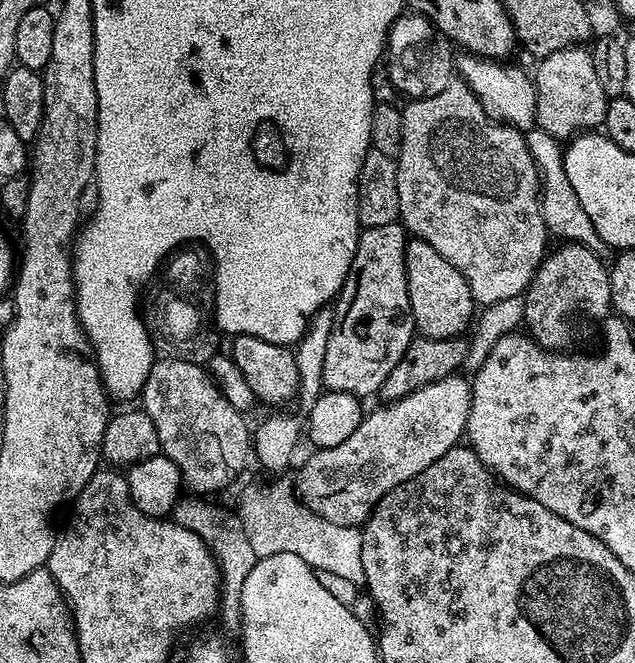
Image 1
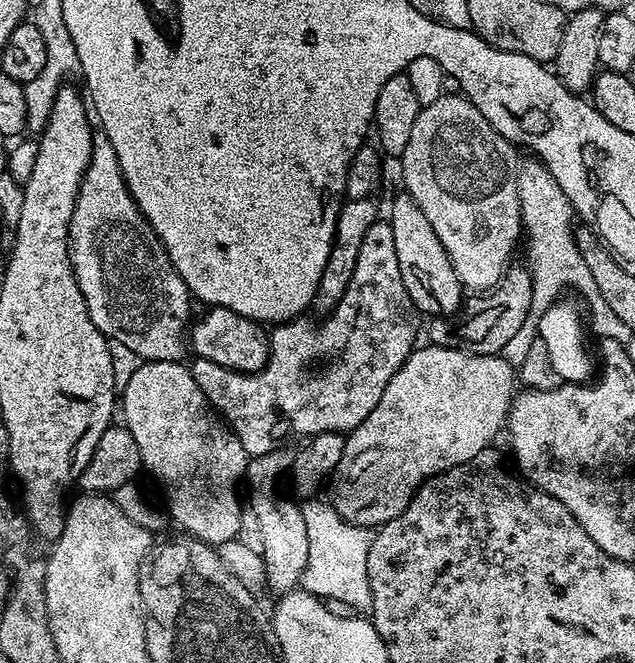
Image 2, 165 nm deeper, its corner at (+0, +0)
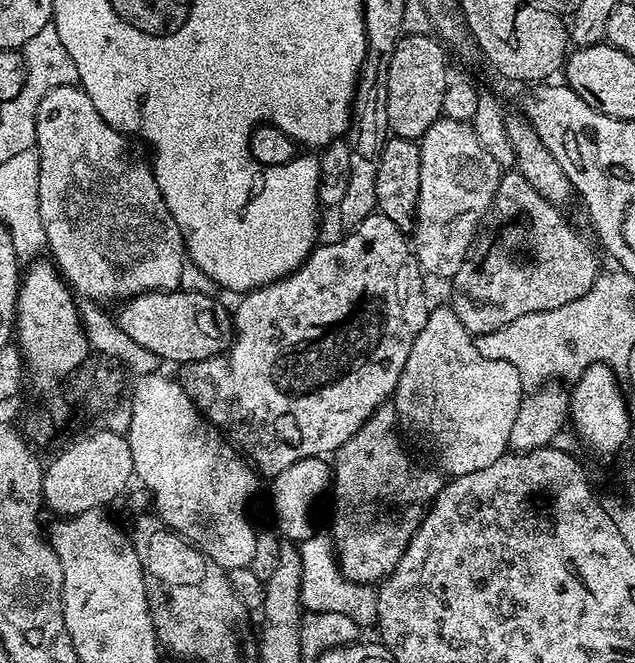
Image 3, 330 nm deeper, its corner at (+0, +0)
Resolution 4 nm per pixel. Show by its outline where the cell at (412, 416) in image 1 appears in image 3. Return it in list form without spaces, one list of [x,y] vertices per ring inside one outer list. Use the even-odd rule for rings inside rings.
[[[444,306],[429,311],[426,326],[414,338],[410,358],[398,378],[394,403],[397,421],[425,436],[436,447],[439,467],[453,477],[474,474],[509,451],[510,430],[525,395],[518,370],[510,362],[491,360],[480,353],[474,337],[458,322],[458,314]]]

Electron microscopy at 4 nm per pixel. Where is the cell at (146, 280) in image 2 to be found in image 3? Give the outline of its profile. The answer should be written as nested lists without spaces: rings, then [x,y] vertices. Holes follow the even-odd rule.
[[[79,86],[50,90],[50,94],[42,98],[42,106],[38,106],[35,147],[38,158],[41,160],[38,177],[38,205],[41,211],[41,225],[45,227],[46,232],[47,251],[69,287],[79,297],[88,298],[99,304],[108,304],[106,302],[112,302],[115,298],[123,302],[147,291],[175,291],[181,285],[179,283],[182,280],[184,264],[186,265],[184,235],[180,232],[178,222],[174,222],[174,214],[170,214],[162,198],[162,190],[158,190],[158,182],[152,173],[151,163],[147,159],[139,160],[131,143],[133,144],[133,141],[125,133],[110,126],[106,118],[102,118],[102,114],[94,110],[94,102],[90,102],[90,98]]]

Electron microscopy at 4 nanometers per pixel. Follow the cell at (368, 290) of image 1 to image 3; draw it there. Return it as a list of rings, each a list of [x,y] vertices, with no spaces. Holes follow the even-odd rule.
[[[377,210],[366,217],[357,228],[345,231],[343,234],[345,236],[333,244],[321,243],[313,247],[312,253],[290,275],[283,276],[281,280],[276,280],[272,284],[256,288],[252,292],[243,293],[239,297],[240,305],[237,306],[236,312],[234,308],[234,339],[228,351],[221,352],[214,358],[183,365],[179,369],[180,384],[194,402],[194,406],[209,424],[219,428],[247,457],[261,477],[274,477],[282,470],[286,470],[286,466],[302,458],[327,457],[329,454],[335,454],[368,421],[374,410],[389,403],[398,386],[398,378],[406,366],[406,358],[410,358],[410,346],[414,346],[414,338],[418,338],[422,326],[426,326],[426,318],[430,311],[428,296],[424,293],[426,276],[416,260],[416,253],[406,233],[398,226],[394,226],[390,218],[386,218]]]

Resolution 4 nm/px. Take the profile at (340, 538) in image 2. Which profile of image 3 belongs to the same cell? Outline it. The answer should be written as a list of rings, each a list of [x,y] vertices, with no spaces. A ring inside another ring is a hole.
[[[314,534],[299,543],[300,561],[302,562],[302,590],[300,604],[309,612],[335,612],[348,616],[361,628],[373,627],[377,618],[377,600],[375,589],[371,585],[354,583],[342,575],[336,561],[331,539]]]

